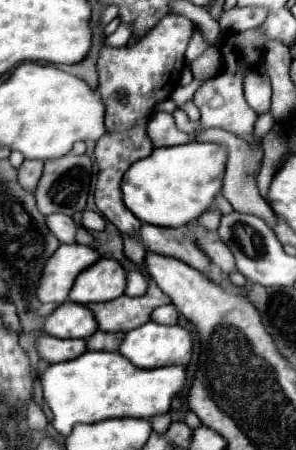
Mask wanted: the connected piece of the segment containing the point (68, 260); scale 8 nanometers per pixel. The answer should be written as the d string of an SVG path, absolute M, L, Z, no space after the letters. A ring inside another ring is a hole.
M60 244L52 260L46 262L44 274L38 284L40 302L64 302L80 272L98 262L100 254L82 244Z

